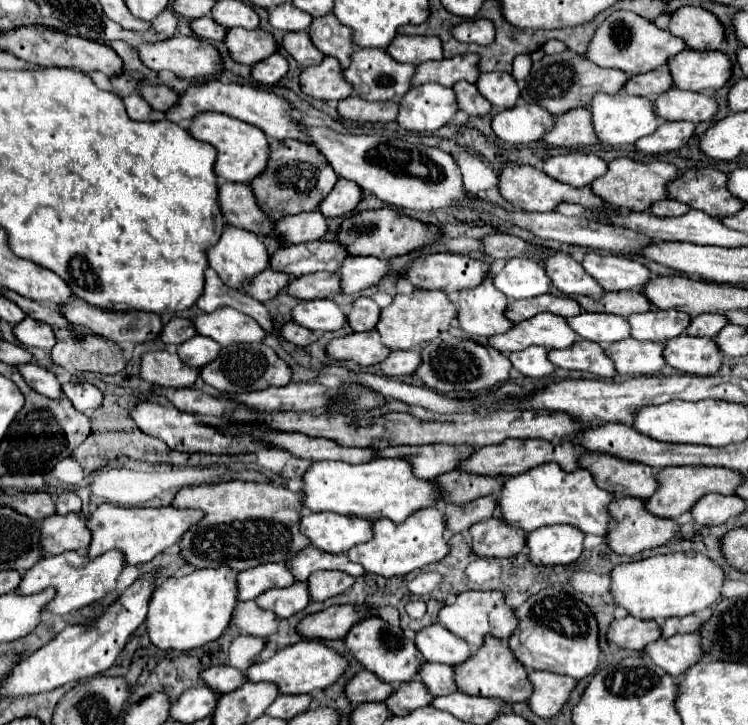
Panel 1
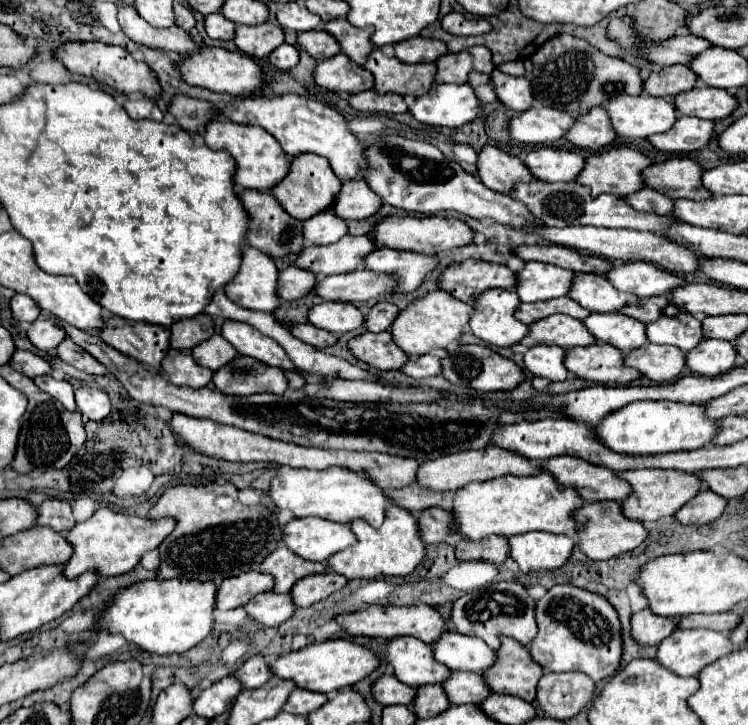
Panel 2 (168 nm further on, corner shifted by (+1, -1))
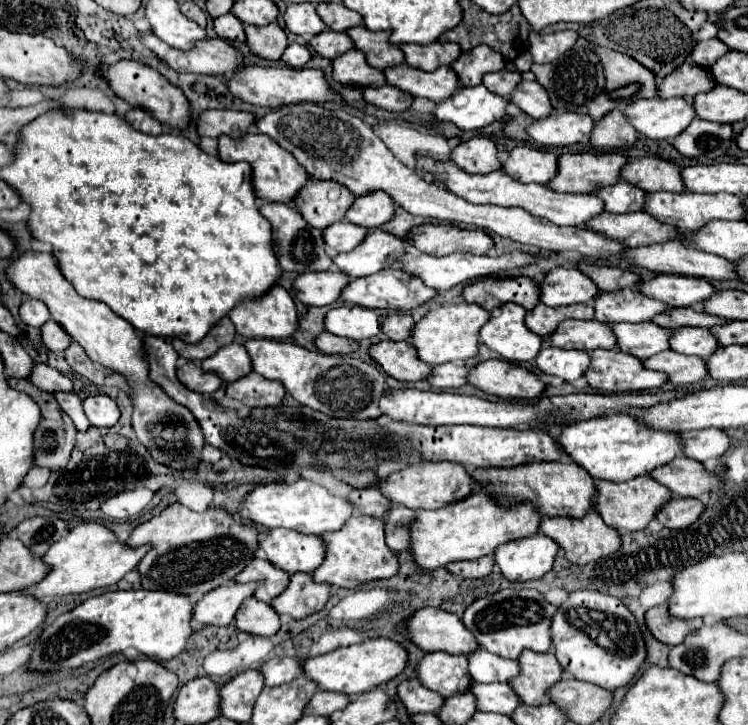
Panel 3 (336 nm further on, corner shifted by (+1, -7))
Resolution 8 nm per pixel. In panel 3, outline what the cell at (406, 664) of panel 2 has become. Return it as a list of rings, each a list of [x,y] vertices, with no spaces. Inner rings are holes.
[[[427,653],[417,667],[417,677],[421,683],[445,697],[467,693],[473,685],[473,679],[467,669],[467,655],[451,653]]]

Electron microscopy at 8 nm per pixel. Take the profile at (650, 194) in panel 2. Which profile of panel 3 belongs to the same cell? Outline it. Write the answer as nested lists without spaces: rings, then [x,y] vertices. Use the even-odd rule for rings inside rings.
[[[623,179],[615,185],[597,189],[597,197],[603,199],[605,211],[609,213],[633,213],[641,211],[645,203],[645,191],[639,187],[633,187],[631,183],[625,183]]]

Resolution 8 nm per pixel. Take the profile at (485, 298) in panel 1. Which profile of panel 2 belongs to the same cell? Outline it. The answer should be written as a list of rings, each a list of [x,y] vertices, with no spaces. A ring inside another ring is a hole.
[[[487,289],[473,303],[473,317],[469,327],[475,337],[495,347],[517,345],[525,335],[527,327],[515,319],[517,293],[507,289]]]

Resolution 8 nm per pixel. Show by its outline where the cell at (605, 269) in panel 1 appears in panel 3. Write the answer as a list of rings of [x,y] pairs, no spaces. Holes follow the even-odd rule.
[[[655,275],[655,279],[643,279],[639,283],[639,291],[647,297],[665,301],[669,307],[695,307],[707,301],[717,289],[707,279]]]

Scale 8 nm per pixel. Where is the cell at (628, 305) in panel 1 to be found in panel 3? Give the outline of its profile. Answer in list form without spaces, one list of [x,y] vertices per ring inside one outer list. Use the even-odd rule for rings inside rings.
[[[677,307],[677,309],[669,309],[661,315],[657,315],[653,319],[653,323],[657,323],[659,327],[665,327],[665,329],[679,329],[679,327],[705,327],[705,329],[711,329],[713,325],[725,323],[725,319],[713,317],[713,315],[709,315],[701,309],[695,309],[695,307]]]

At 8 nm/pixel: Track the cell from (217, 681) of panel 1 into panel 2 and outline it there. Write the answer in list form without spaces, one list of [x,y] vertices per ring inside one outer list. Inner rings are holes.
[[[253,655],[243,665],[239,665],[233,675],[239,679],[243,689],[255,689],[271,679],[271,669],[261,655]]]

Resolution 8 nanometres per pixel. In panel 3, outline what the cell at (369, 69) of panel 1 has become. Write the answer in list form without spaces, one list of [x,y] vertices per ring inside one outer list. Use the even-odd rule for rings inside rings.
[[[403,63],[385,69],[385,77],[387,83],[411,93],[413,97],[425,97],[435,103],[449,99],[449,95],[463,87],[451,65],[443,65],[435,71],[421,71]]]

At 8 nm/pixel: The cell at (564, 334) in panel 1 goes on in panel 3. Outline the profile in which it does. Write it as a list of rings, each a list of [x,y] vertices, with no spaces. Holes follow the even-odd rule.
[[[597,319],[591,321],[563,321],[557,331],[547,337],[547,341],[555,347],[563,349],[613,349],[617,347],[617,339],[613,339],[613,331],[609,331],[609,323],[601,323]]]

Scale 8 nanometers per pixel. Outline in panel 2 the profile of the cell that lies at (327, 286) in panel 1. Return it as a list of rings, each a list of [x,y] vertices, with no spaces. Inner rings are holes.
[[[357,269],[345,275],[317,277],[313,289],[315,295],[327,301],[369,301],[379,295],[393,293],[395,277],[385,277],[383,273],[371,273]]]

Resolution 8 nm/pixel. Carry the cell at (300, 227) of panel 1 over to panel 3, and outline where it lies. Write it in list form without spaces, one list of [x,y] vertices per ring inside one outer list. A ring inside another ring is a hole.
[[[339,221],[339,223],[333,223],[331,227],[323,229],[323,235],[325,235],[325,243],[333,251],[347,253],[347,251],[353,251],[367,237],[367,229],[353,225],[349,221]]]

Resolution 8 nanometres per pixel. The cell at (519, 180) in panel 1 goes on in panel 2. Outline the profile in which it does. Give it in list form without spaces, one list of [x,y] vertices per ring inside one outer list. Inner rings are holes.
[[[485,145],[477,155],[481,183],[497,193],[511,193],[517,181],[533,181],[535,177],[525,169],[525,163],[493,145]]]

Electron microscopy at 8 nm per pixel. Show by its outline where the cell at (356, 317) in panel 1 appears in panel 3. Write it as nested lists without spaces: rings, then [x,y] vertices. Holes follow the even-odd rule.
[[[393,313],[381,323],[381,331],[391,341],[405,341],[411,337],[411,331],[415,327],[415,321],[411,313]]]

